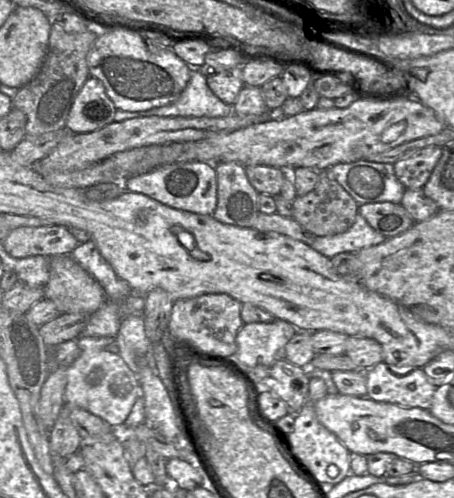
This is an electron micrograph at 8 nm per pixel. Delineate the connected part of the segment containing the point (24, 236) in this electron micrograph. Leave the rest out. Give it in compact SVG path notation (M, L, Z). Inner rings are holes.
M64 225L19 227L12 230L2 241L5 250L15 258L43 255L71 255L79 244Z

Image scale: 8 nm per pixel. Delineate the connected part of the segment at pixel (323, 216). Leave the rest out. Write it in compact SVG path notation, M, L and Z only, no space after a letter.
M328 169L318 171L319 179L312 191L292 201L292 218L316 236L331 236L348 230L358 214L359 204L330 175Z

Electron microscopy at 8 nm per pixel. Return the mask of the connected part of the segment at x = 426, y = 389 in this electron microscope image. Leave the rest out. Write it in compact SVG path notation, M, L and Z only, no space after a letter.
M384 361L366 370L366 396L377 402L429 410L437 386L429 380L422 368L414 368L406 374L403 374L403 370Z

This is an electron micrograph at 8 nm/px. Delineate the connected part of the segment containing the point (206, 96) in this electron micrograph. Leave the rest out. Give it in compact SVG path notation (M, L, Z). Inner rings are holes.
M191 68L191 77L180 97L168 105L146 111L116 110L114 121L141 117L226 117L233 107L221 101L208 87L206 76Z

